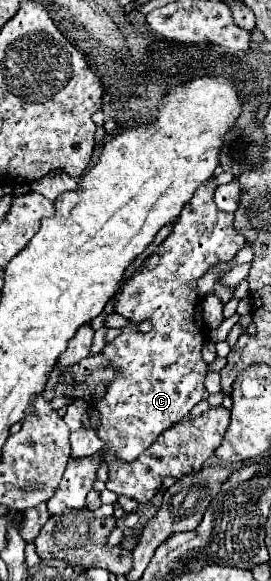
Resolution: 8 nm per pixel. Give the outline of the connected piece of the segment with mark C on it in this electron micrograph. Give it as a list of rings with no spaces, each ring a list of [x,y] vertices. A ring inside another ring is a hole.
[[[208,178],[208,182],[202,184],[194,192],[192,200],[182,208],[182,214],[176,220],[168,238],[148,258],[144,258],[144,262],[132,272],[130,280],[124,282],[120,294],[116,294],[116,298],[114,298],[114,312],[124,316],[128,320],[128,324],[122,328],[122,332],[112,342],[106,342],[106,346],[102,350],[102,354],[110,362],[110,366],[118,370],[118,376],[112,382],[108,382],[106,394],[92,404],[100,414],[96,436],[100,440],[104,440],[104,446],[94,456],[68,460],[68,466],[62,476],[62,482],[58,484],[58,490],[46,502],[52,516],[62,514],[66,508],[84,508],[86,494],[92,490],[92,486],[96,482],[96,472],[98,472],[100,464],[104,462],[106,452],[114,452],[118,456],[118,460],[122,460],[122,462],[134,462],[138,458],[138,454],[144,452],[164,430],[178,424],[182,418],[188,416],[188,412],[198,402],[208,398],[208,392],[204,388],[208,364],[202,360],[202,346],[208,340],[208,334],[202,329],[204,326],[204,316],[202,316],[204,296],[198,294],[196,282],[210,270],[210,266],[234,260],[238,250],[246,242],[244,236],[238,234],[234,228],[234,214],[222,212],[222,210],[218,210],[218,206],[214,206],[216,186],[218,184],[214,182],[214,178]],[[144,320],[152,322],[150,332],[138,330],[138,324]]]

